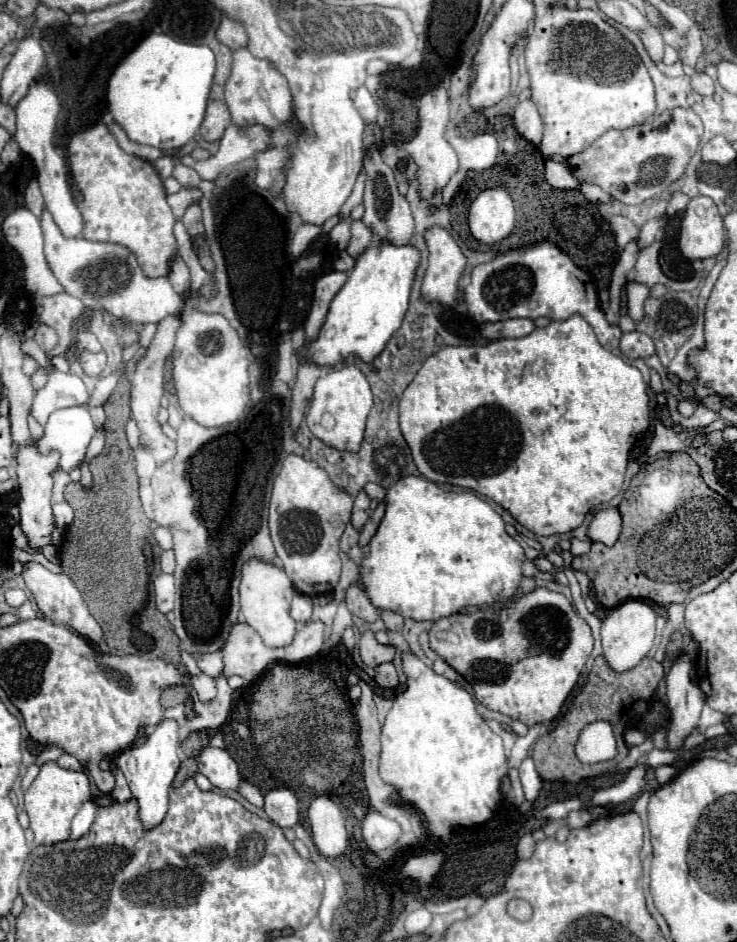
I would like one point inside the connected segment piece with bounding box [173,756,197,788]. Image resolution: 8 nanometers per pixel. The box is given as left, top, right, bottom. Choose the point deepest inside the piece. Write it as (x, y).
(188, 767)

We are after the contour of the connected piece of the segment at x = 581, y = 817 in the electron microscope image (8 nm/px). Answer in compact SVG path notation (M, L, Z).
M577 810L577 812L569 812L569 816L565 818L565 824L569 828L583 828L591 822L591 814L587 810Z

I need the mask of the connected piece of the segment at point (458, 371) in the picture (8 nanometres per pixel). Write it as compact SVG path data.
M573 314L567 320L553 320L545 328L535 328L523 338L501 338L485 346L460 345L441 348L425 360L413 382L405 388L399 400L399 424L421 476L435 484L453 484L475 490L503 506L521 526L525 526L535 536L551 536L579 528L591 510L599 508L603 502L609 502L613 496L619 494L625 480L629 450L635 438L649 428L649 396L641 372L635 366L627 364L621 356L615 356L613 352L605 350L599 344L593 328L583 320L583 316Z

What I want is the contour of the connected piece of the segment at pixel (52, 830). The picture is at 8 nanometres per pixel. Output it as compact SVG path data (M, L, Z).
M47 762L41 766L39 776L33 780L29 790L25 792L25 812L31 822L31 830L35 834L35 846L57 844L69 840L71 822L79 808L91 798L89 778L83 772L71 772L59 768L55 762Z

